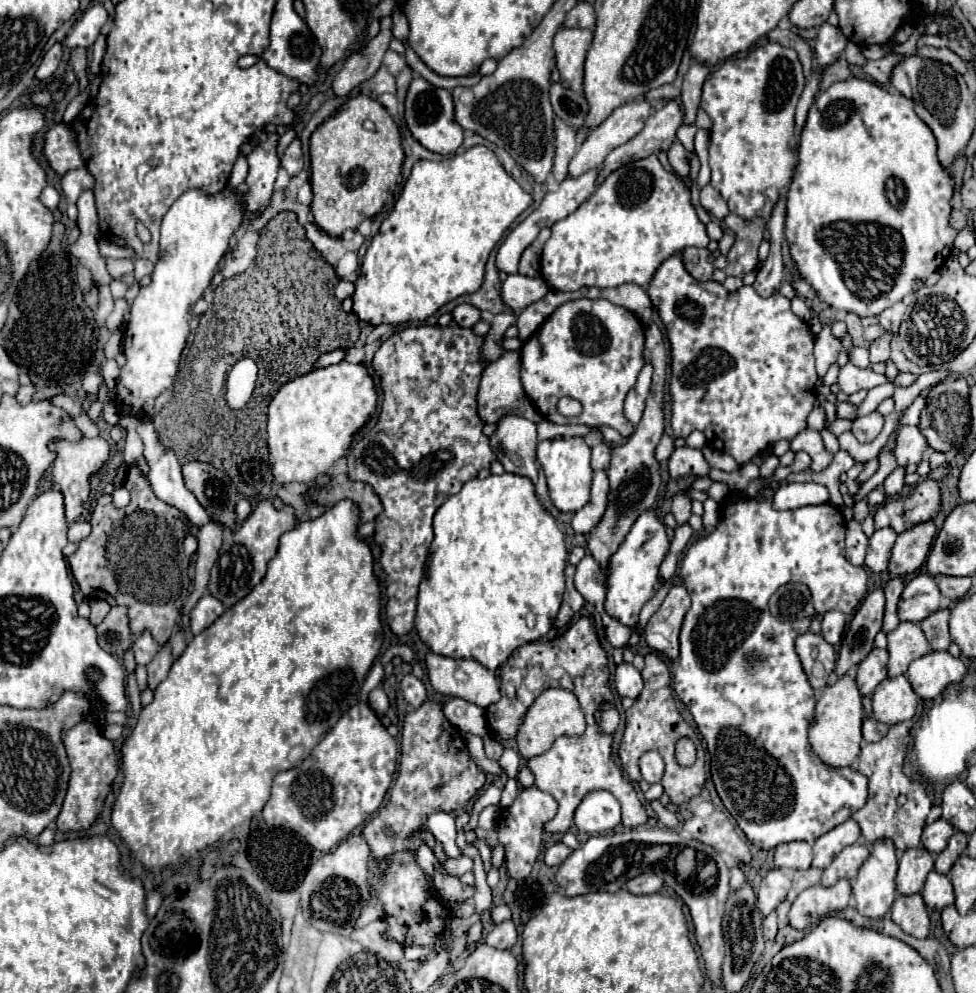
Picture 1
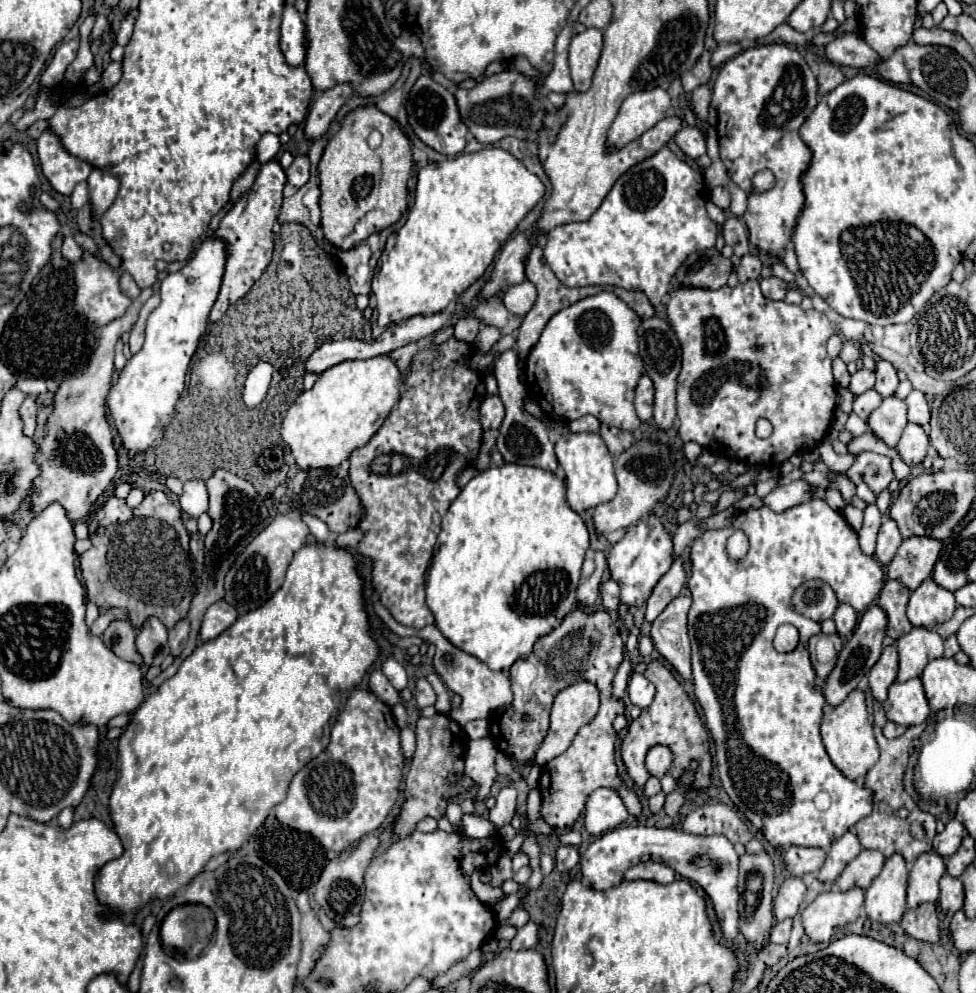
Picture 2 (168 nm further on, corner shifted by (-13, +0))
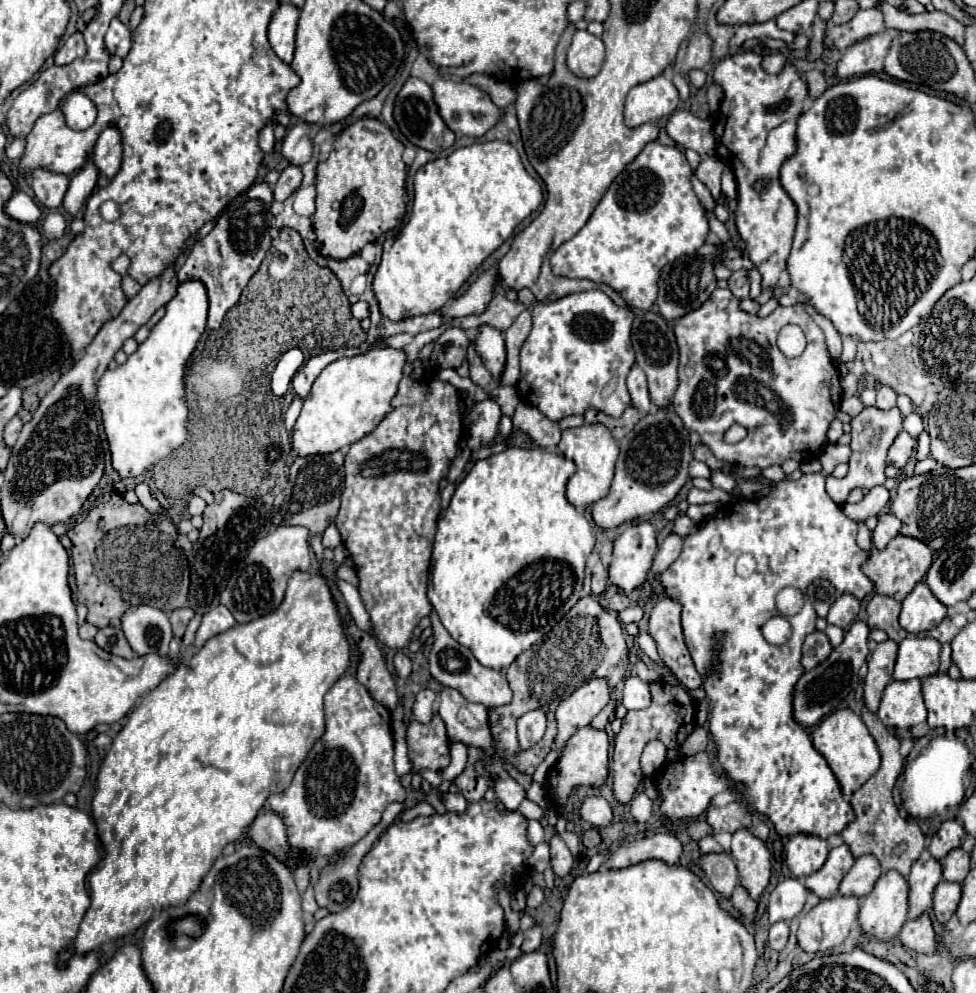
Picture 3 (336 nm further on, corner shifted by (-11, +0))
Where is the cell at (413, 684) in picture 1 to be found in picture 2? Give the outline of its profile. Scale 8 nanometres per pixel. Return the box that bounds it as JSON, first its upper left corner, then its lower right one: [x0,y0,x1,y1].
[414,678,436,708]

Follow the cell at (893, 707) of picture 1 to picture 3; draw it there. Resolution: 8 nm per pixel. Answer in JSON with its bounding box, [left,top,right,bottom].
[878,680,926,728]

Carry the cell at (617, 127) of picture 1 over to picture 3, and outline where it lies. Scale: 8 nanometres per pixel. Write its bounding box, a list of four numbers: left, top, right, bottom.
[624,76,680,128]

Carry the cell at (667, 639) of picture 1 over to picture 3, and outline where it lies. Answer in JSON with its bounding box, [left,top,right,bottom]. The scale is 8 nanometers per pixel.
[650,596,702,690]

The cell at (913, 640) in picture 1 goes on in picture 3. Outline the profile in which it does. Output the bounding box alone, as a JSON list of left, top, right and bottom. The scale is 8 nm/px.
[894,634,940,680]

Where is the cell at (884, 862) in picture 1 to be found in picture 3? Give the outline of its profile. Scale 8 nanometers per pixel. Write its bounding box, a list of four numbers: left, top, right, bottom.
[860,872,908,940]

